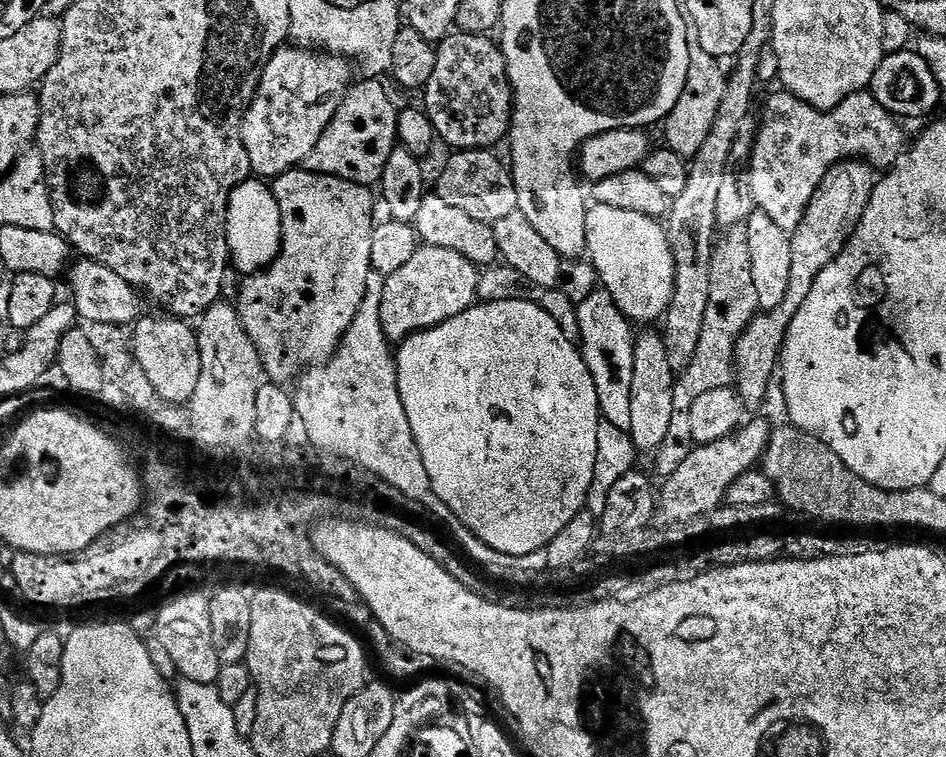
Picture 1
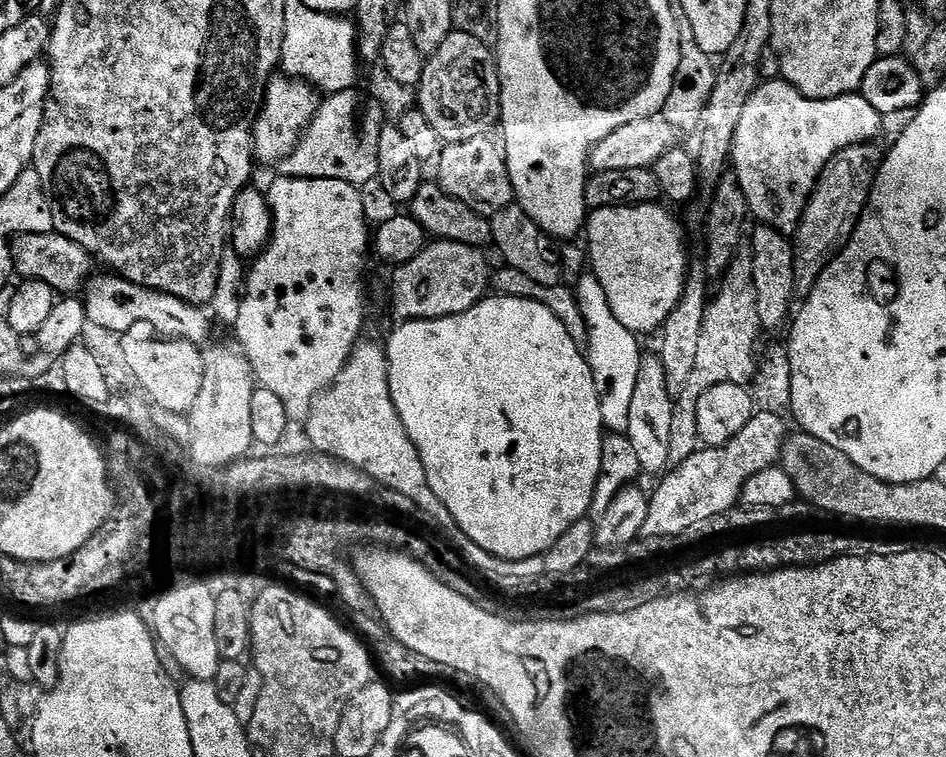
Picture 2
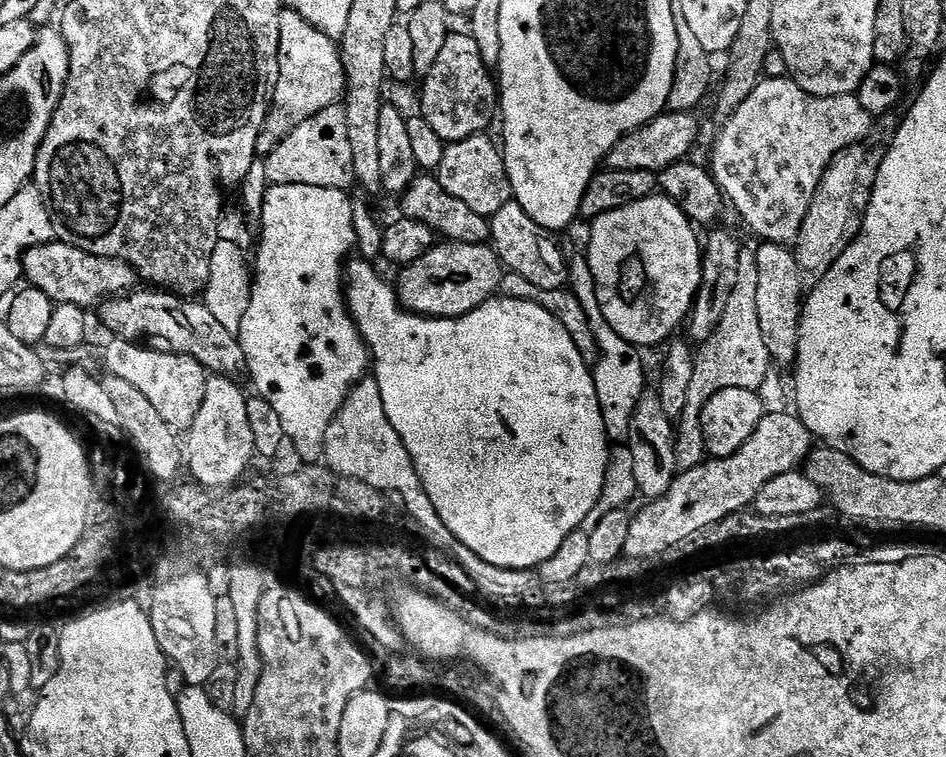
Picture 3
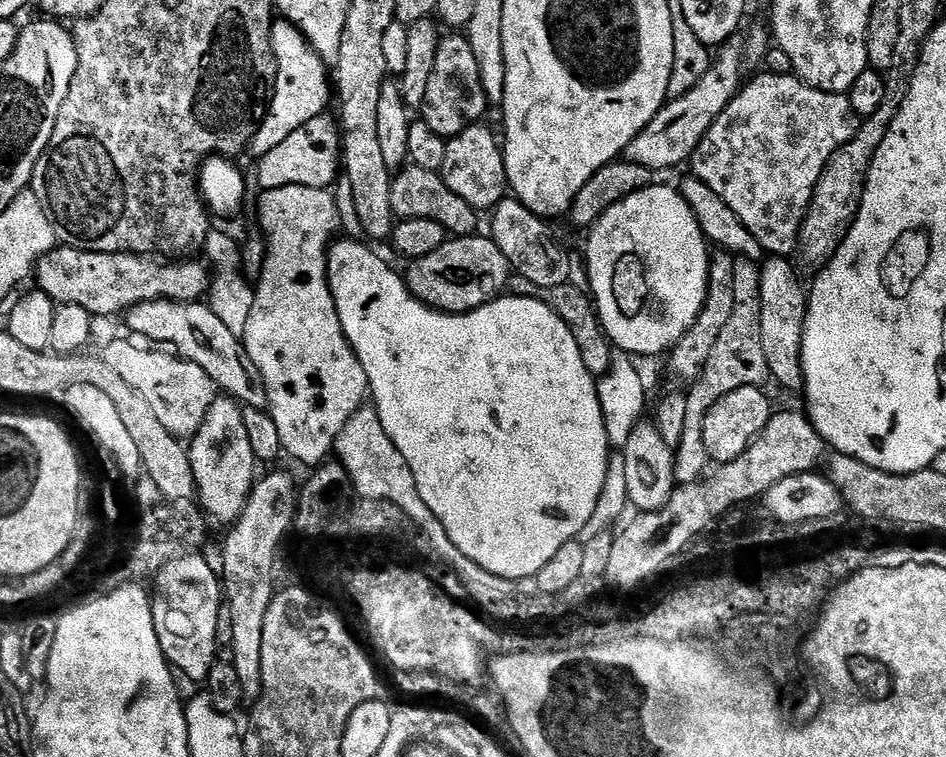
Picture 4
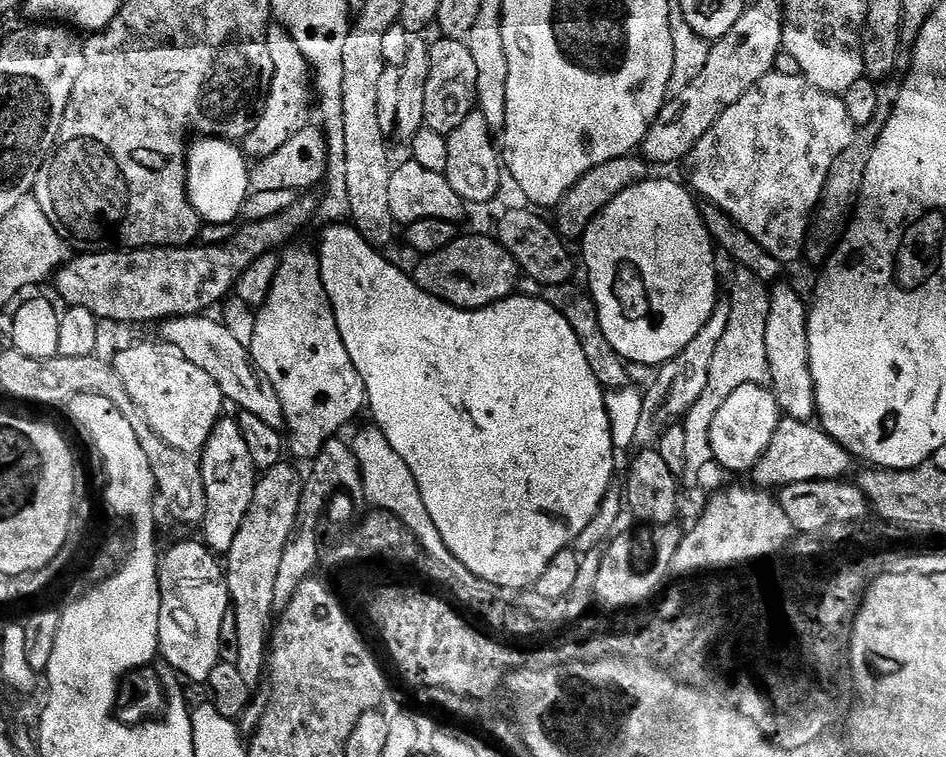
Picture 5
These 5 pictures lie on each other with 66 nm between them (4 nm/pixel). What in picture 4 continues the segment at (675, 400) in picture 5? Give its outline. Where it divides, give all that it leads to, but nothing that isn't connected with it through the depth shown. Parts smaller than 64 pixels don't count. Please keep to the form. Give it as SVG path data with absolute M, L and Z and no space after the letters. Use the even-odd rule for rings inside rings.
M723 250L713 253L709 261L707 296L704 309L698 316L695 325L683 335L667 357L667 360L669 359L668 368L678 379L695 382L702 374L706 362L709 361L710 353L714 350L715 343L718 342L722 330L726 328L726 324L734 312L735 270L736 260L731 253Z

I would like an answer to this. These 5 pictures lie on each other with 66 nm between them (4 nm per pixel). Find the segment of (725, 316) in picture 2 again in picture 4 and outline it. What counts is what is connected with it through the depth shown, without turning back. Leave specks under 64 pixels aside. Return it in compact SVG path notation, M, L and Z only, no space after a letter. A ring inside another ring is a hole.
M737 259L734 281L734 312L715 343L702 374L691 385L692 392L687 393L686 430L679 448L675 449L677 485L699 481L705 475L704 467L709 467L708 451L704 445L706 414L710 414L713 406L726 398L726 394L739 388L760 388L763 380L767 381L770 376L760 325L760 268L751 260Z

